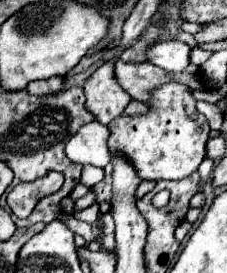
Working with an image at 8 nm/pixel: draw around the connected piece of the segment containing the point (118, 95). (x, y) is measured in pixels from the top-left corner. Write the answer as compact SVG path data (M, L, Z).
M104 62L86 82L84 82L84 96L86 96L86 110L94 116L100 124L110 124L116 116L124 112L128 102L132 100L130 94L126 94L116 78L114 78L114 62Z

